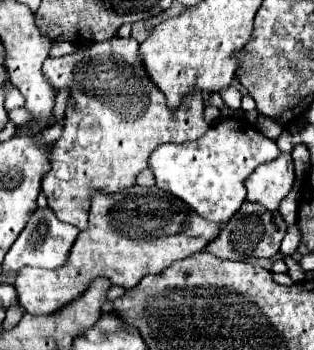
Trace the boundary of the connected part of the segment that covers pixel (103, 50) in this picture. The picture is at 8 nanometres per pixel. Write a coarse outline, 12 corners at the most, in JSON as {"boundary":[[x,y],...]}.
{"boundary":[[115,36],[47,58],[77,104],[43,192],[87,228],[93,192],[131,188],[165,142],[209,128],[199,92],[179,110]]}

